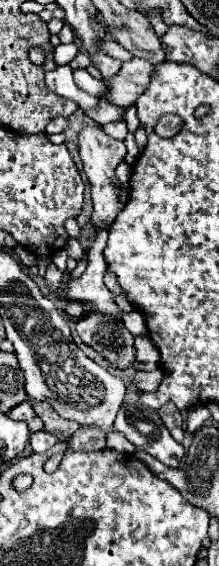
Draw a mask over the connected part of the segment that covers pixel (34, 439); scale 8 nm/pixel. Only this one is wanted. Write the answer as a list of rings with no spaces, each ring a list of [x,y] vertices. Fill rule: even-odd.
[[[34,432],[32,436],[30,436],[30,446],[32,446],[32,450],[34,452],[48,452],[54,444],[58,442],[58,438],[56,436],[52,436],[52,434],[48,434],[48,432]]]

